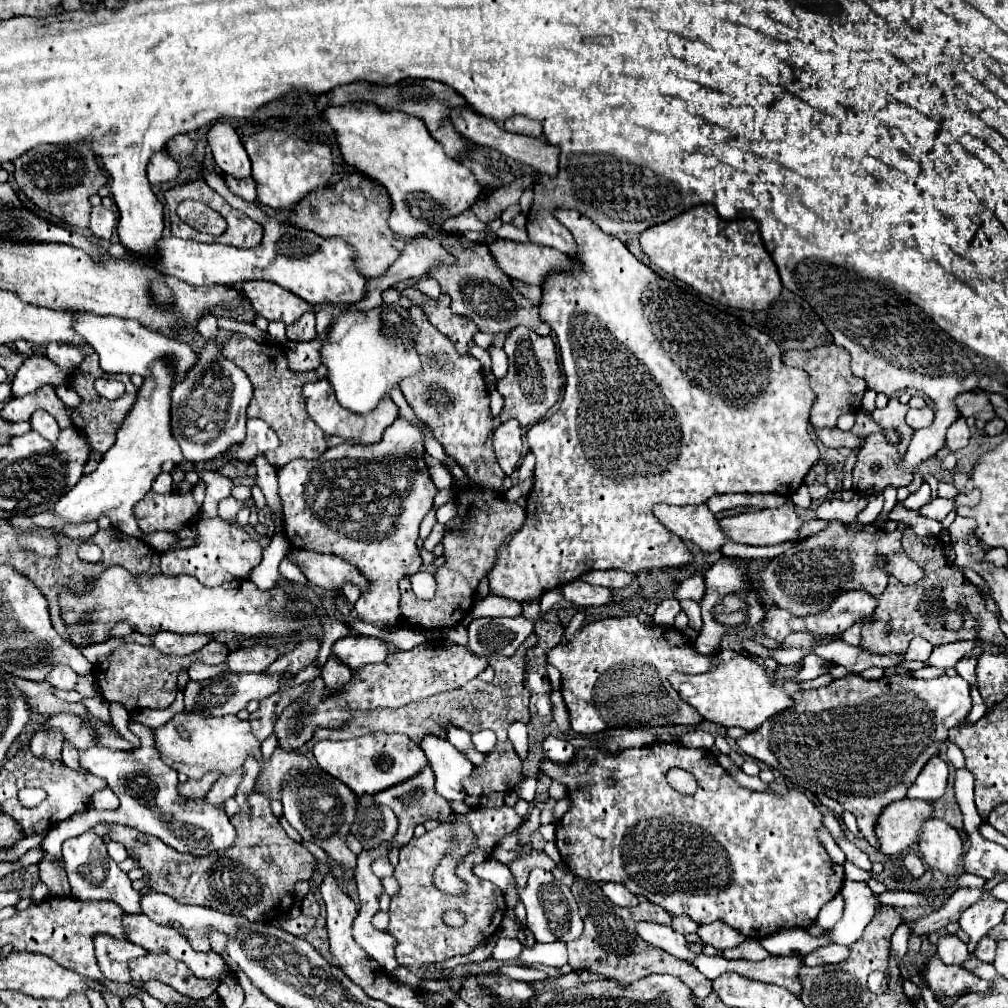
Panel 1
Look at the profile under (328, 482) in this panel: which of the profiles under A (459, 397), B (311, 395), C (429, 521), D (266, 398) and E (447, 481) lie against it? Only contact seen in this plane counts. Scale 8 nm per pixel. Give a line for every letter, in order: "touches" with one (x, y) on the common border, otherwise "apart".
A: touches (425, 422)
B: touches (381, 437)
C: touches (421, 521)
D: touches (303, 458)
E: touches (432, 479)

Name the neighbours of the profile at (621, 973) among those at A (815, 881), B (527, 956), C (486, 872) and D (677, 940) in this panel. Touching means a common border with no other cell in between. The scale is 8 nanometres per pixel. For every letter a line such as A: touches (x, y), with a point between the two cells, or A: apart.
A: touches (657, 905)
B: touches (567, 952)
C: apart
D: touches (655, 945)

